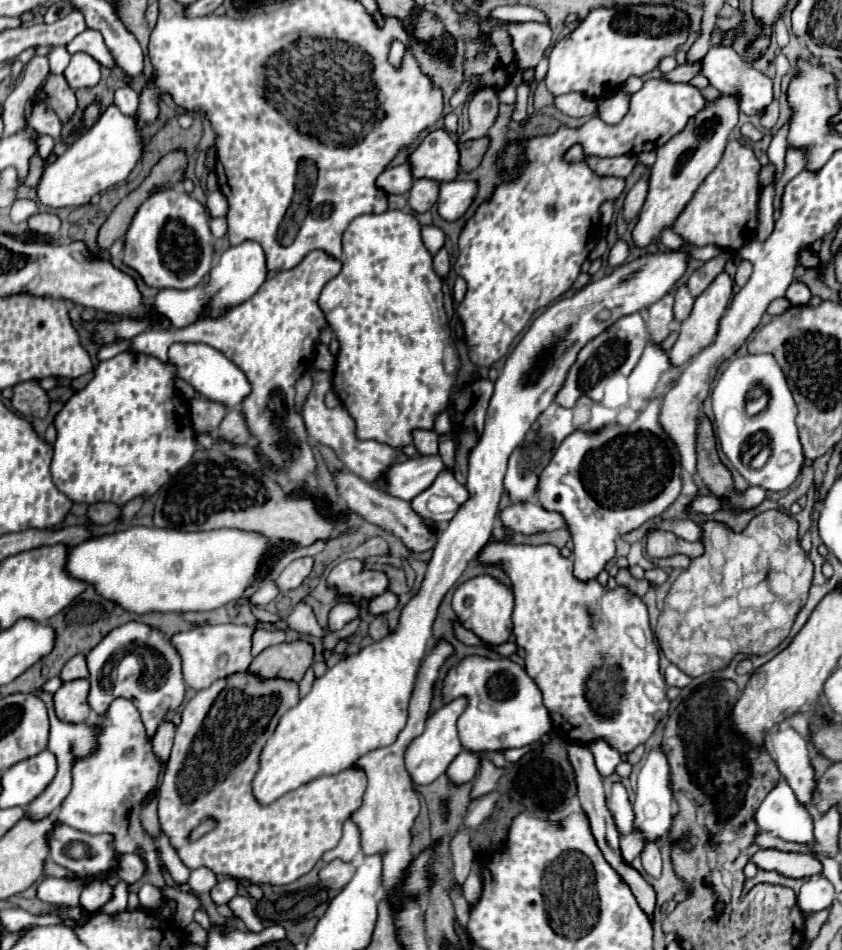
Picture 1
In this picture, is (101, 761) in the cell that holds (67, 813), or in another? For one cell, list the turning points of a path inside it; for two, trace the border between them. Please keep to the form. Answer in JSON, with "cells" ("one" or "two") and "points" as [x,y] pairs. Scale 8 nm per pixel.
{"cells":"one","points":[[83,787]]}

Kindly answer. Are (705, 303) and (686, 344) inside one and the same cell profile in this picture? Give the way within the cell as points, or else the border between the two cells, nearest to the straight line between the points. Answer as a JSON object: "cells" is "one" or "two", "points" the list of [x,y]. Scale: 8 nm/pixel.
{"cells":"one","points":[[698,326]]}

